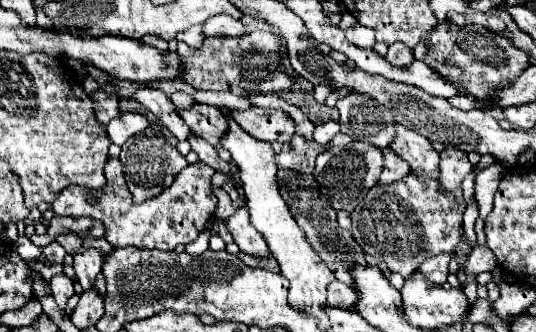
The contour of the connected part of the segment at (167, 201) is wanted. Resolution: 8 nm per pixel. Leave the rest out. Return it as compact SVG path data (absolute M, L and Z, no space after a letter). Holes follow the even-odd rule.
M109 157L105 165L107 183L97 189L79 189L67 187L53 203L55 215L71 215L71 217L93 217L99 219L107 227L107 241L121 247L155 247L161 251L173 251L177 245L187 245L197 239L197 235L207 227L209 217L215 213L217 197L211 191L211 177L217 169L197 161L195 165L187 165L179 177L175 177L173 185L167 187L161 195L151 197L143 203L133 203L133 195L127 187L121 162L118 158ZM95 197L97 203L89 203L87 199Z

